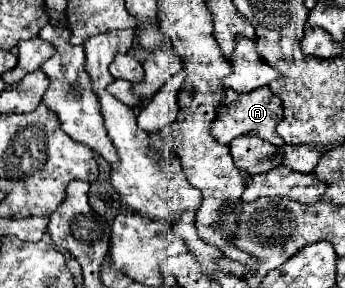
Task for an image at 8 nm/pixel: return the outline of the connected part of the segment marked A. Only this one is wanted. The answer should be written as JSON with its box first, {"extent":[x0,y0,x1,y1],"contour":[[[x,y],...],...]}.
{"extent":[211,88,285,146],"contour":[[[225,88],[223,100],[217,108],[217,116],[211,124],[211,136],[221,144],[229,144],[237,136],[257,134],[263,140],[273,142],[273,146],[283,146],[285,142],[281,140],[281,136],[277,136],[277,130],[275,130],[277,124],[281,122],[281,116],[283,116],[281,100],[277,96],[273,96],[269,88],[257,88],[257,90],[245,92],[245,94],[237,94],[237,92]]]}

